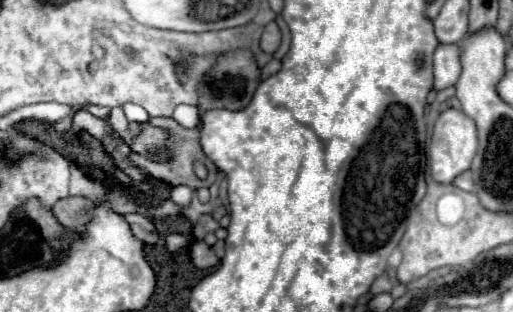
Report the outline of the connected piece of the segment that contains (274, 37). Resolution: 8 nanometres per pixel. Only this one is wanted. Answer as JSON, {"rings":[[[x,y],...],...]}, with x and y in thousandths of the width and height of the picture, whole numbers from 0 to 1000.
{"rings":[[[532,67],[532,74],[524,74],[524,80],[517,87],[517,99],[513,99],[509,157],[513,157],[517,170],[536,170],[540,151],[544,151],[544,138],[548,138],[548,99],[544,99],[540,74]]]}

